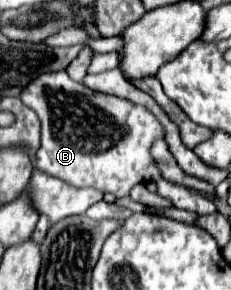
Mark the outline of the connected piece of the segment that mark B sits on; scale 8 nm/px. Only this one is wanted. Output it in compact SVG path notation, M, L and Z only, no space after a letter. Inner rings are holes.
M65 71L41 73L21 91L21 101L31 107L41 121L41 147L37 151L37 169L59 177L75 187L93 187L115 197L127 197L137 183L153 179L159 185L159 195L173 201L175 207L209 215L215 213L215 203L209 197L189 191L183 185L165 181L149 155L155 139L163 137L161 123L141 105L103 95L73 81Z

